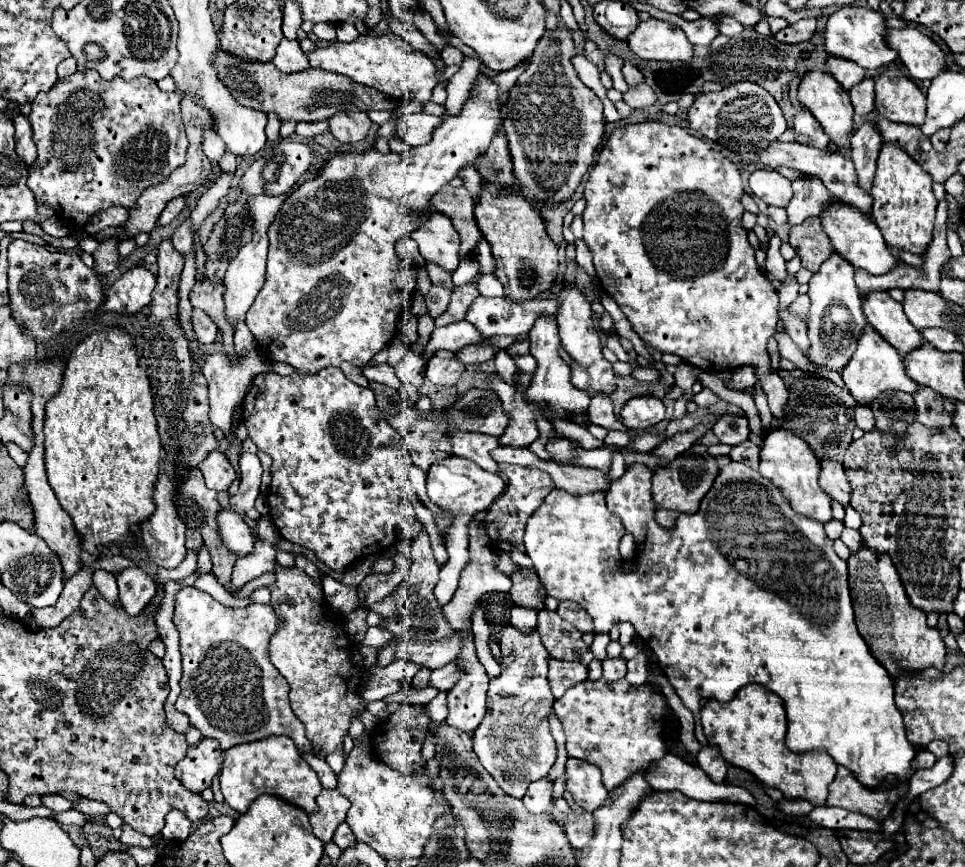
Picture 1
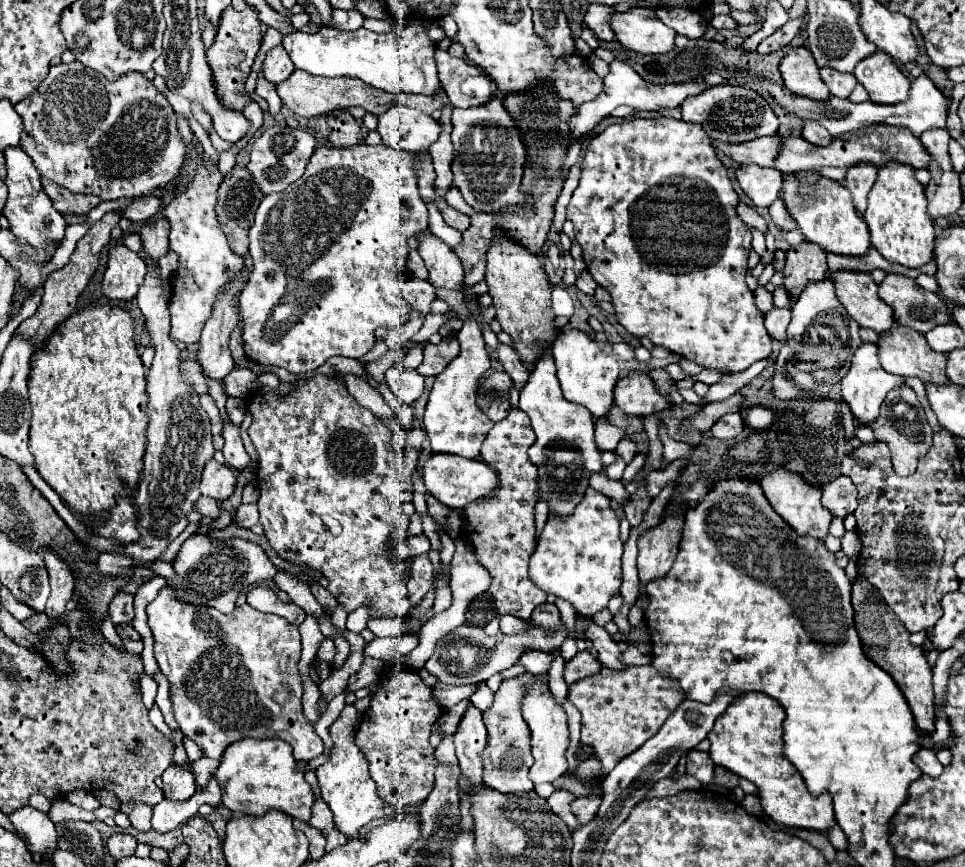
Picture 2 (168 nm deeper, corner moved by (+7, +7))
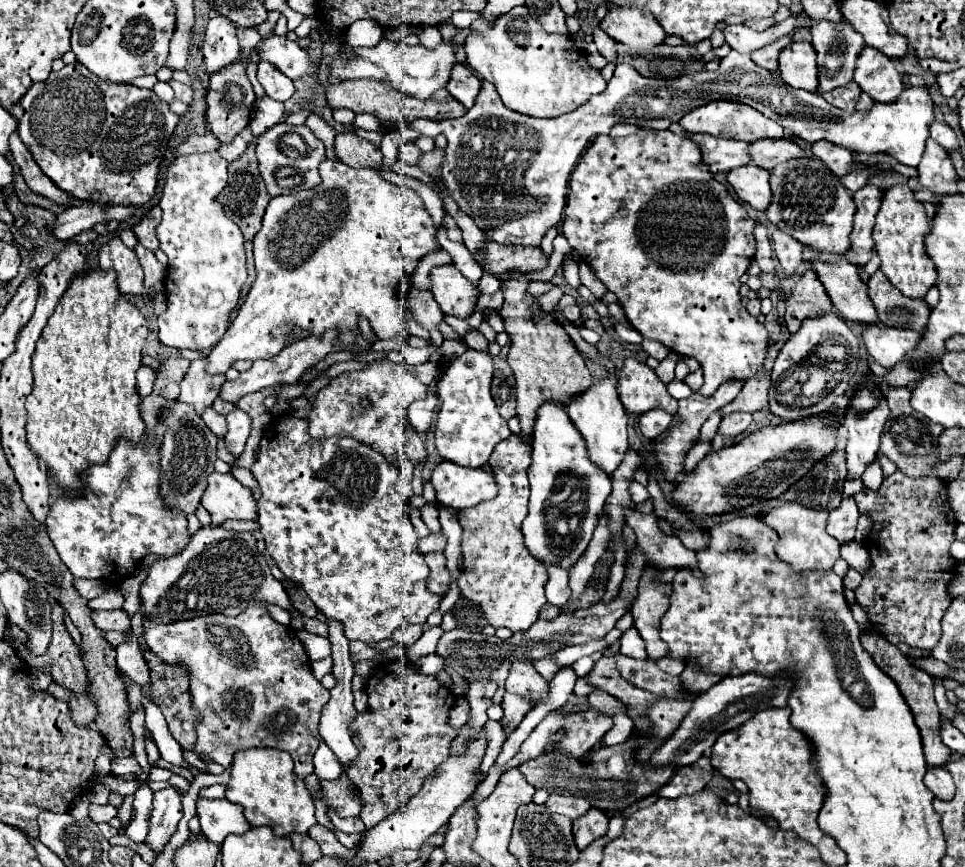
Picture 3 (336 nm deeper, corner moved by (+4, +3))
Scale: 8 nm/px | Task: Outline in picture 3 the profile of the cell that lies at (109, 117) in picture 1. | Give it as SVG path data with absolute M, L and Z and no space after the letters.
M79 63L53 71L9 111L17 117L19 137L41 171L75 199L101 205L151 201L159 165L167 153L163 145L179 123L179 117L151 89L103 81Z

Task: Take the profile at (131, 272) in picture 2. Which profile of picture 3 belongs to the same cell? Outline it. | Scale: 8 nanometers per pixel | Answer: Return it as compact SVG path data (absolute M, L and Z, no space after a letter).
M119 237L107 241L99 251L99 267L103 271L115 271L117 287L121 295L145 295L143 269L133 249L127 249Z

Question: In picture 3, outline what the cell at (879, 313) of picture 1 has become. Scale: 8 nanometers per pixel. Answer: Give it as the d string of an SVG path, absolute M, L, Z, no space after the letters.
M821 253L813 261L813 269L817 271L817 275L819 275L823 287L827 289L827 293L833 301L833 307L839 315L843 315L849 321L863 323L863 325L873 325L873 323L879 321L877 313L875 313L875 307L871 305L871 299L867 297L867 283L861 279L857 265L845 261L845 257L831 255L831 253Z

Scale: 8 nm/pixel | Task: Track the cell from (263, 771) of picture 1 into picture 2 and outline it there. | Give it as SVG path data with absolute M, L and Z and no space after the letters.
M240 739L232 743L220 761L216 777L222 787L222 803L234 815L262 817L270 809L278 809L294 819L308 821L314 795L292 757L292 747L280 739Z

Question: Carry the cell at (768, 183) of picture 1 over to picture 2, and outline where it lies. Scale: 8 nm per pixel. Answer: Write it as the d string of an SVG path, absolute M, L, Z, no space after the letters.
M740 165L736 169L736 179L740 189L750 197L756 207L770 207L778 199L782 173L772 167L760 165Z

